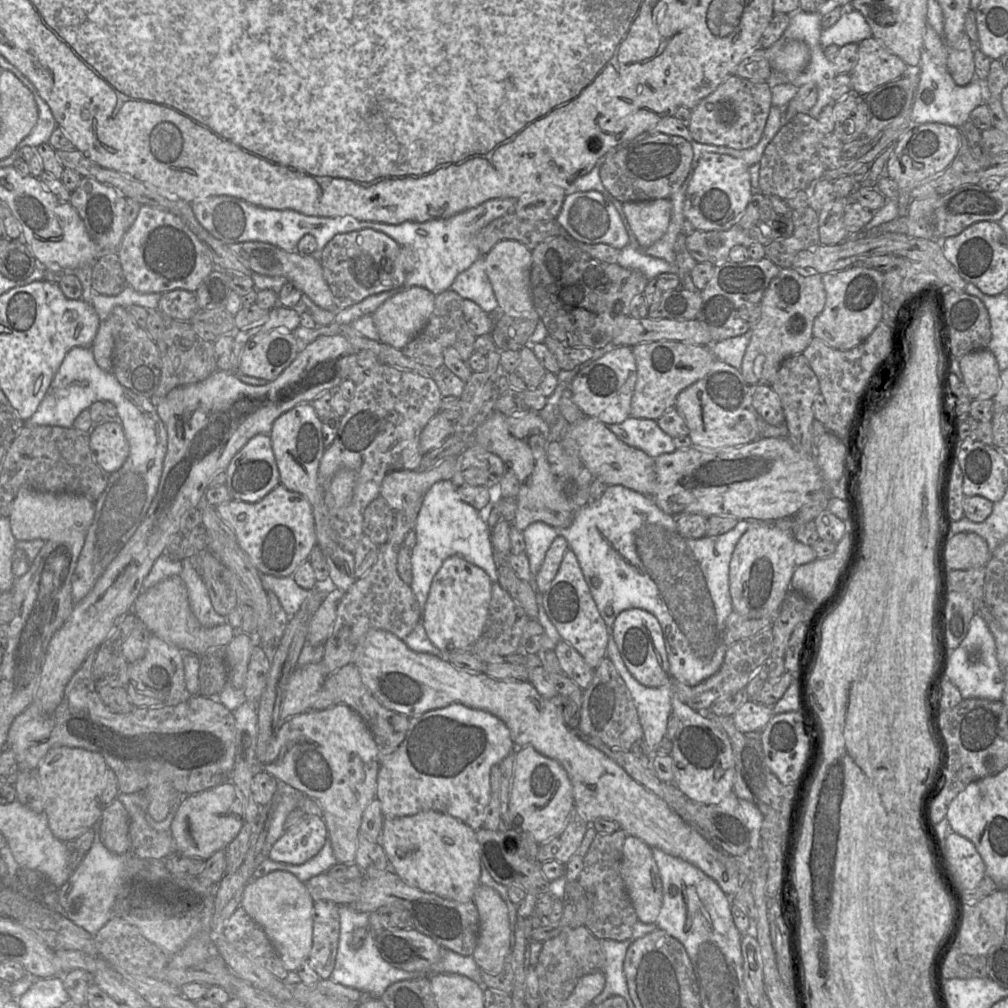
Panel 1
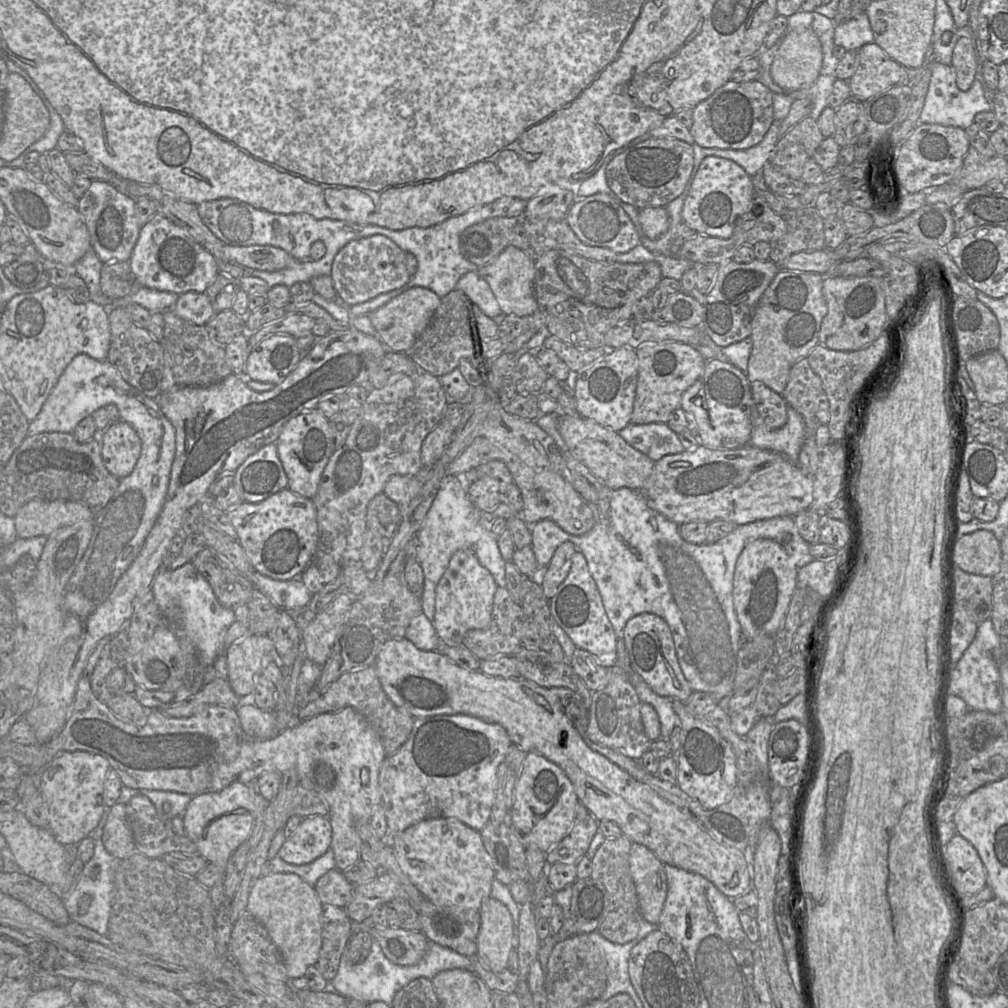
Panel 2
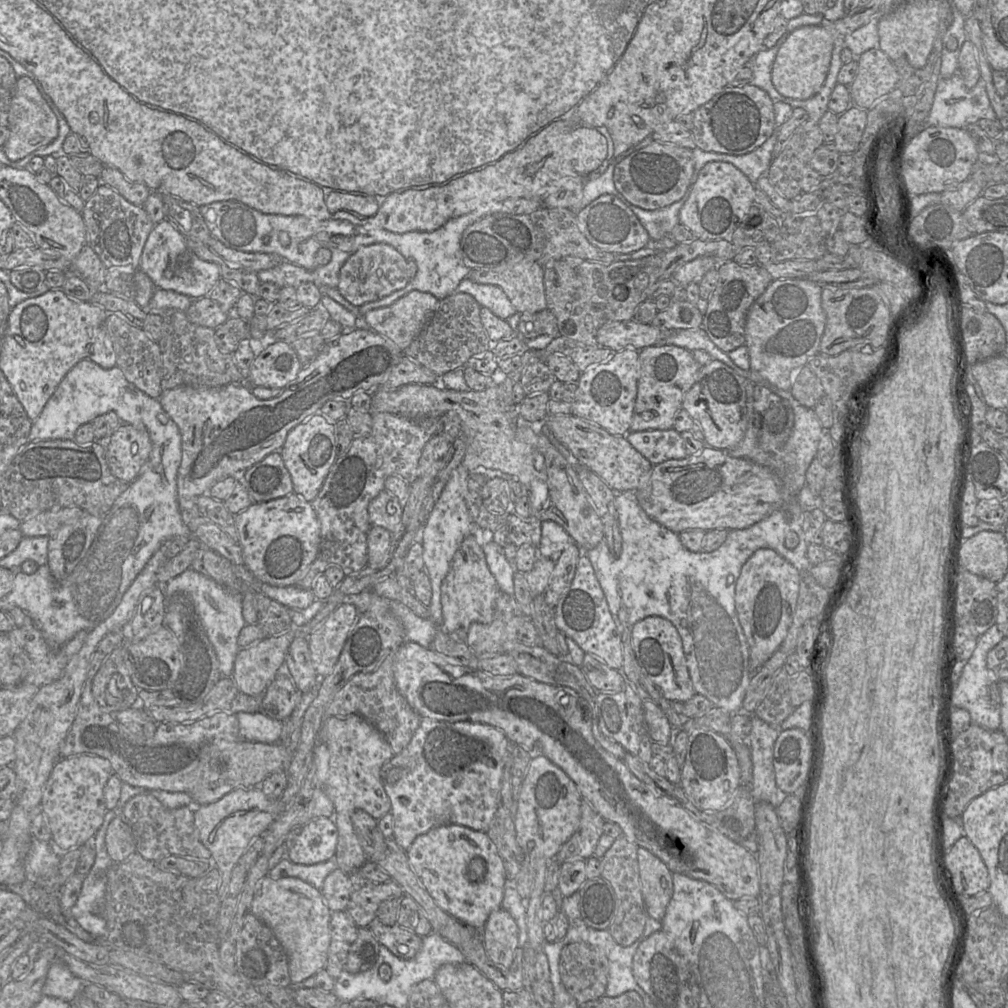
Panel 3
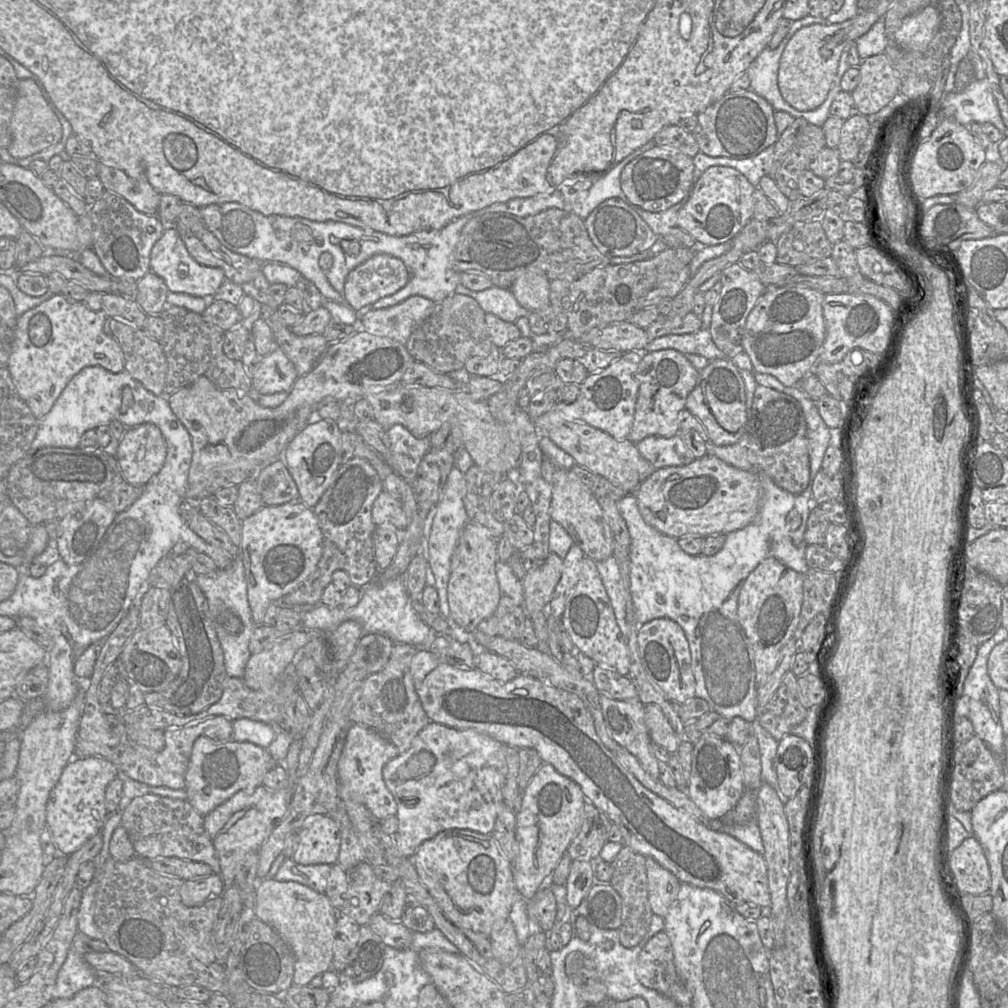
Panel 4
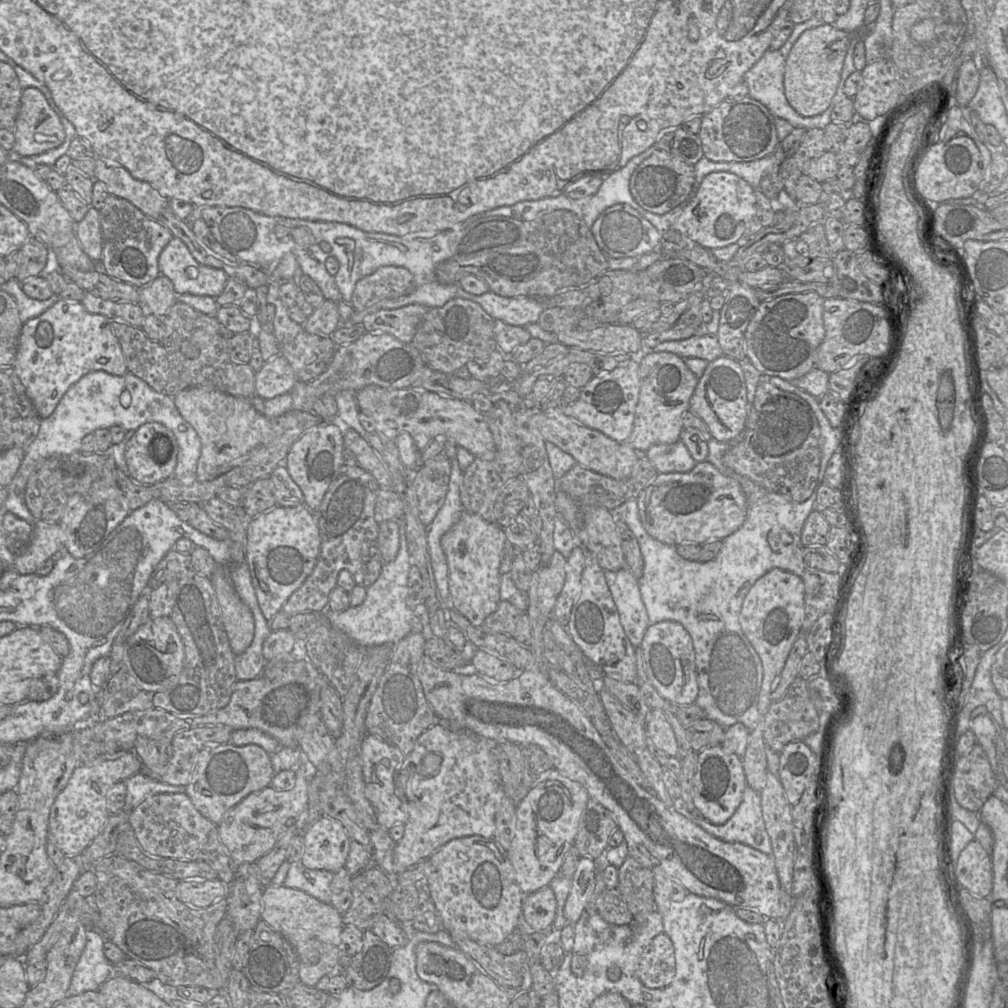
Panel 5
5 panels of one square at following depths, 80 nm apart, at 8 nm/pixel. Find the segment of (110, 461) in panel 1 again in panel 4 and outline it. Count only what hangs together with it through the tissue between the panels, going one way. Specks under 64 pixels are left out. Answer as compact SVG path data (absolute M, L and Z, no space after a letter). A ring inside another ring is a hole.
M151 423L127 429L120 440L113 440L115 456L125 480L144 486L163 467L167 445L161 430Z

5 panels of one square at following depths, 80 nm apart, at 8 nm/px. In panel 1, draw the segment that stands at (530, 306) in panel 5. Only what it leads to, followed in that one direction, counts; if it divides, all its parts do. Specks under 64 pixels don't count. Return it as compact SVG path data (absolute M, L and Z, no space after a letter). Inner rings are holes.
M484 258L477 259L453 281L450 290L471 300L488 314L501 315L492 285L486 274Z

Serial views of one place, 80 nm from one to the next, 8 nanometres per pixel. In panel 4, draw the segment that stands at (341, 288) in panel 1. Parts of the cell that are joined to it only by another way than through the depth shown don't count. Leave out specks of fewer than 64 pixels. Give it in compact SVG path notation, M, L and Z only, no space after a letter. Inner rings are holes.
M388 254L373 255L348 274L344 301L362 313L379 299L399 291L411 277L412 271L401 259Z

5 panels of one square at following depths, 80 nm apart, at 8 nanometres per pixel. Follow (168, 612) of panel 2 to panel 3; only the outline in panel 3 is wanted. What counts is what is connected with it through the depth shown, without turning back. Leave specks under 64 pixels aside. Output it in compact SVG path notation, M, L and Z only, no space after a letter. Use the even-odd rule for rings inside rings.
M192 568L157 586L163 591L166 598L176 593L185 593L191 598L208 639L215 650L222 677L231 677L236 655L241 649L237 641L238 636L241 629L246 626L242 615L243 595L228 591L213 579L196 572Z

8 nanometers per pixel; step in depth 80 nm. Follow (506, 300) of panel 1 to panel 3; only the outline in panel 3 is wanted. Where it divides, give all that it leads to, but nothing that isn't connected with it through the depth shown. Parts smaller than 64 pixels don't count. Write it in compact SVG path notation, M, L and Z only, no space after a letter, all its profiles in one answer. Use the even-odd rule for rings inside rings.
M521 260L506 268L472 269L468 277L479 284L500 287L518 313L547 308L543 267L533 260Z

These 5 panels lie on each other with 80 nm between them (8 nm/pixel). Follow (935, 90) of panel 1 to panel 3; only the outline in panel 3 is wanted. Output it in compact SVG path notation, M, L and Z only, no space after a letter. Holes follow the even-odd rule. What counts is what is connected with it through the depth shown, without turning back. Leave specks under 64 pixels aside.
M958 73L947 79L942 79L940 76L925 125L966 129L980 119L997 120L986 92L985 81L980 78L973 88L967 88Z

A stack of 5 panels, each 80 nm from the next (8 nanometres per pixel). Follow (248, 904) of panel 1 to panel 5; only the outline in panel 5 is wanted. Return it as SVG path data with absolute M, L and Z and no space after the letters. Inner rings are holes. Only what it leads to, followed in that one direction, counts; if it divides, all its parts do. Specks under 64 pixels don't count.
M266 885L262 894L261 920L281 934L294 948L299 960L299 982L315 987L323 976L336 974L343 929L341 914L305 892L284 885Z

